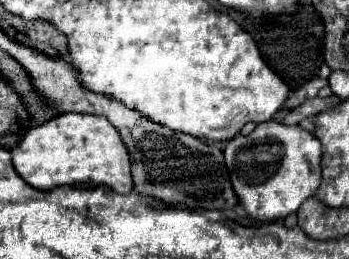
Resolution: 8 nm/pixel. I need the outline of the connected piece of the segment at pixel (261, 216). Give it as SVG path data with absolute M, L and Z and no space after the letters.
M265 121L255 127L247 137L237 135L227 143L225 165L231 185L239 195L239 203L247 215L261 223L285 219L295 213L299 205L309 199L321 183L321 143L319 139L301 129L299 125L283 125Z

